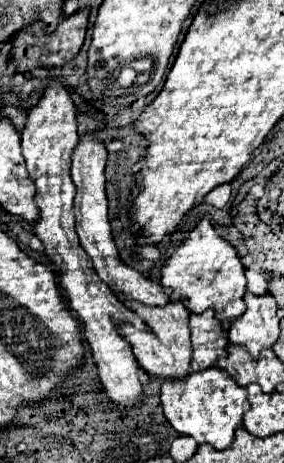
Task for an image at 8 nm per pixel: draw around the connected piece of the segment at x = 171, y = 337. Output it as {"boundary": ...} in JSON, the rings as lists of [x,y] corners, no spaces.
{"boundary":[[[125,301],[125,305],[151,327],[153,333],[147,331],[137,331],[133,325],[121,325],[119,331],[121,335],[131,343],[133,355],[137,357],[139,365],[143,371],[147,371],[151,377],[161,377],[161,379],[185,379],[189,373],[189,363],[191,363],[191,331],[189,331],[189,311],[185,305],[169,303],[165,307],[147,307],[135,301]]]}

